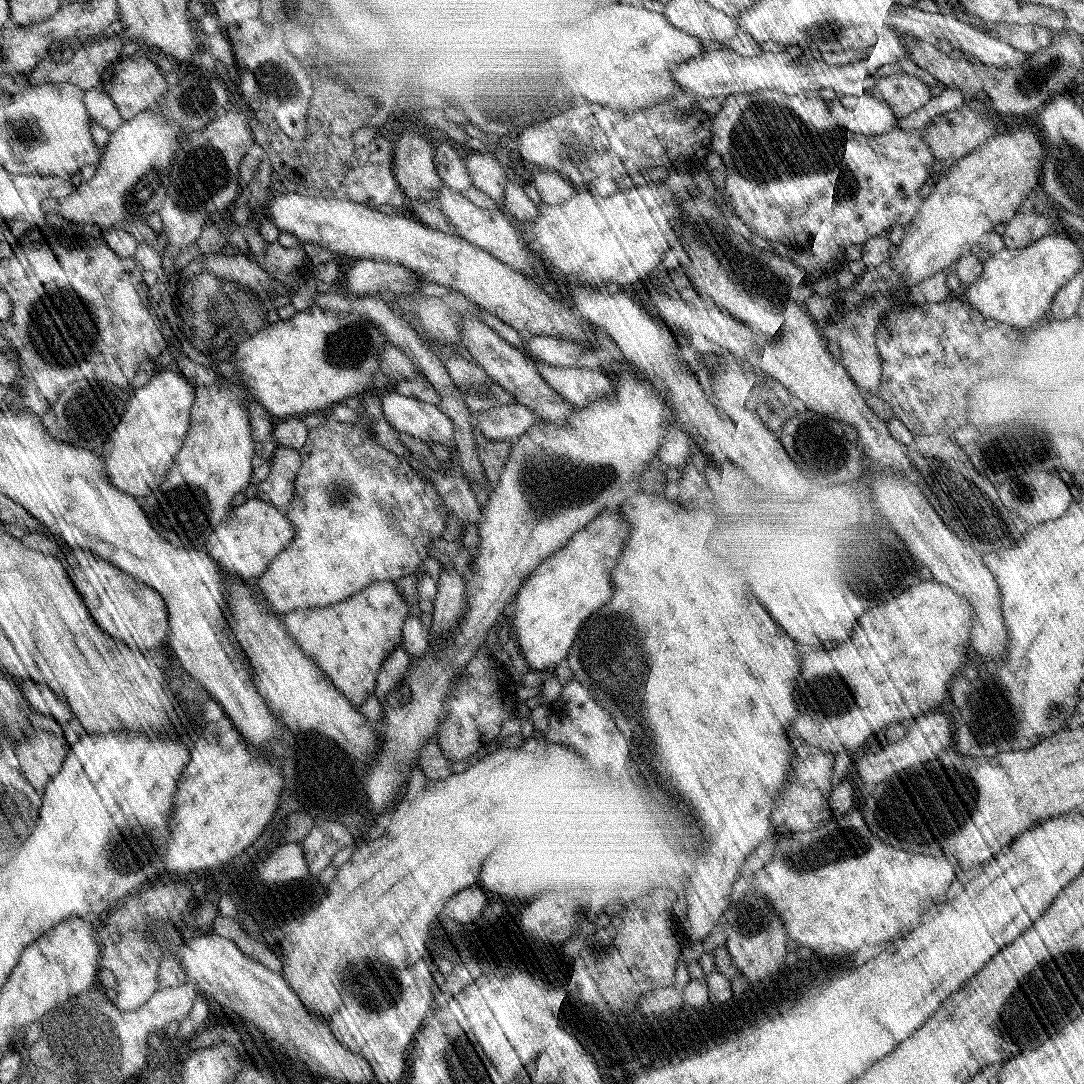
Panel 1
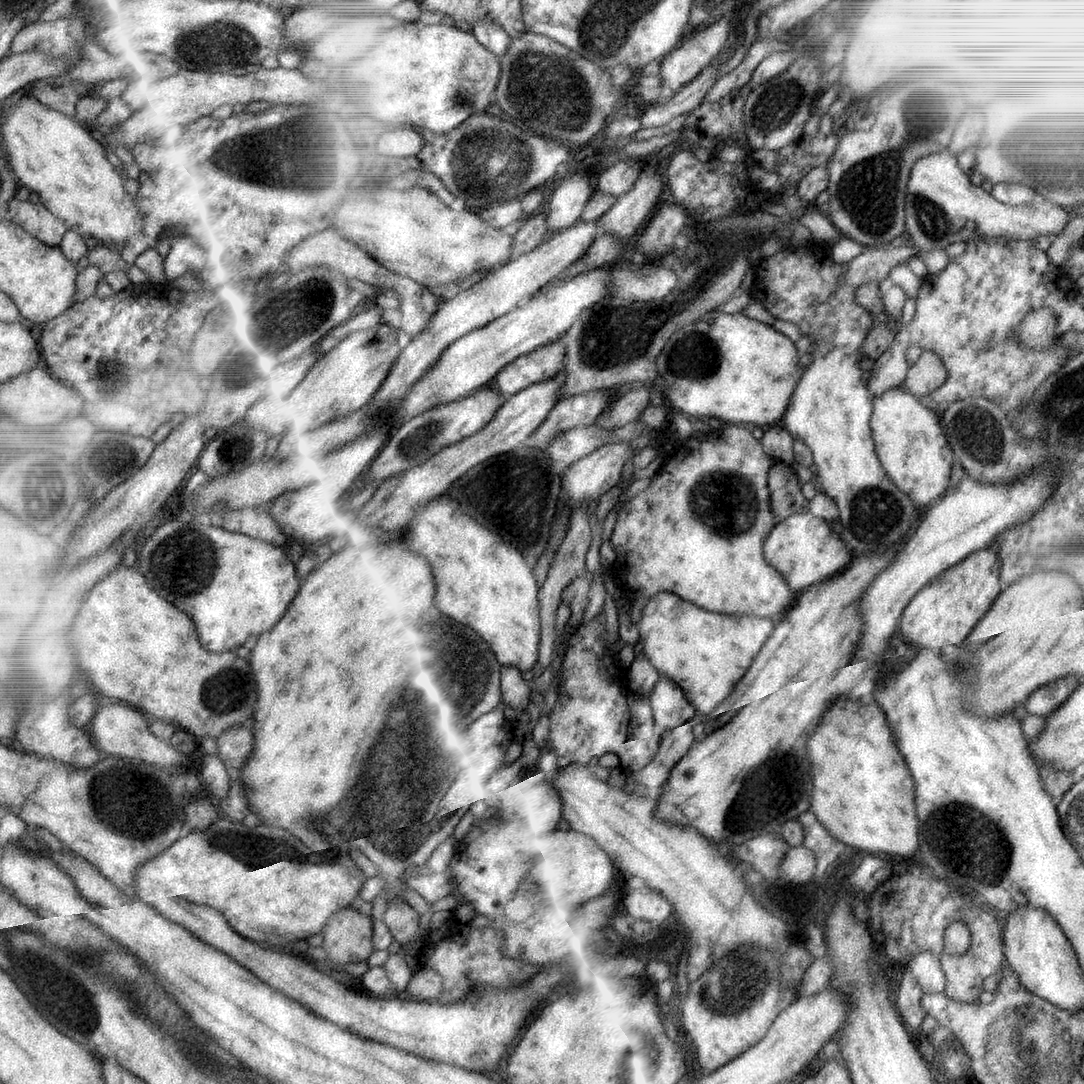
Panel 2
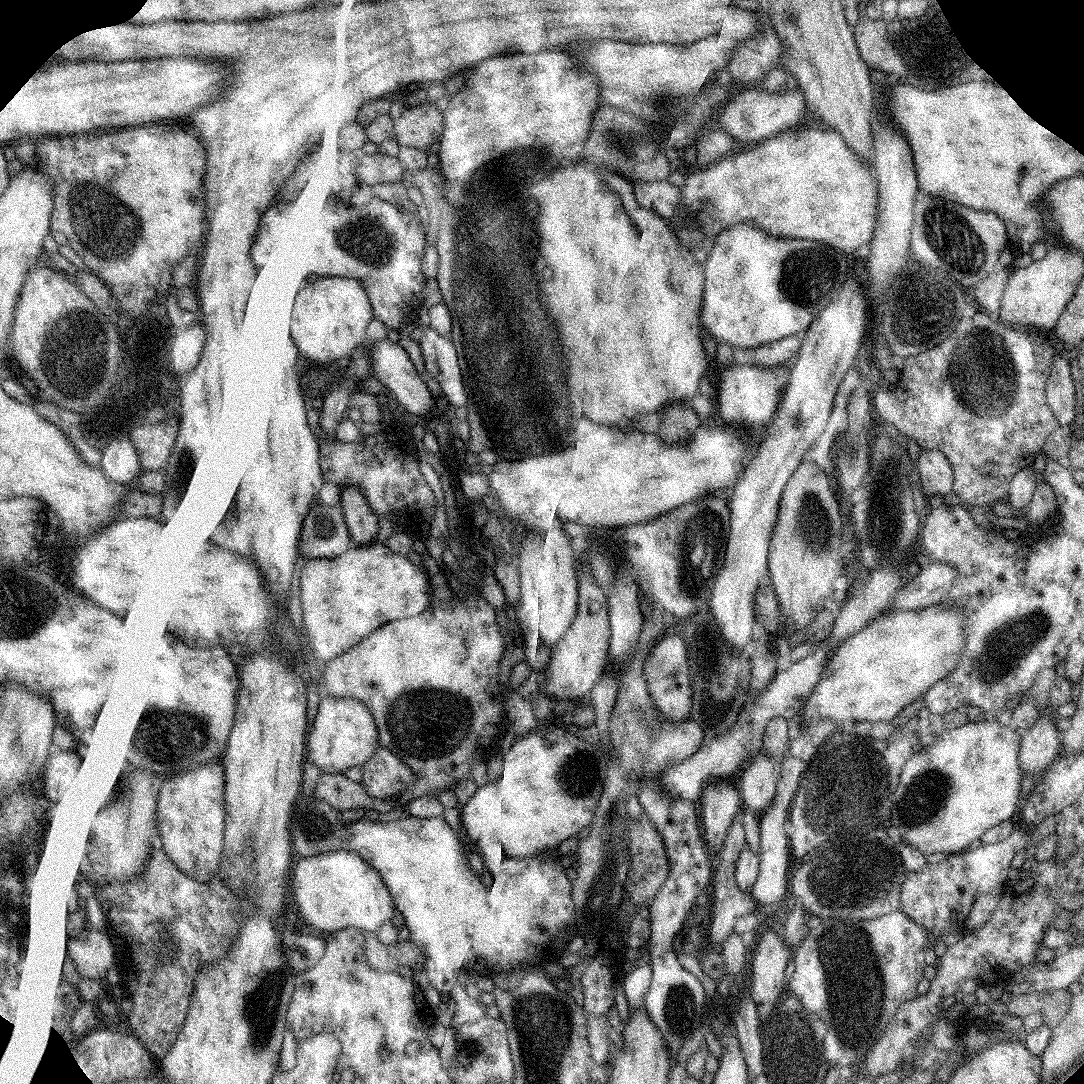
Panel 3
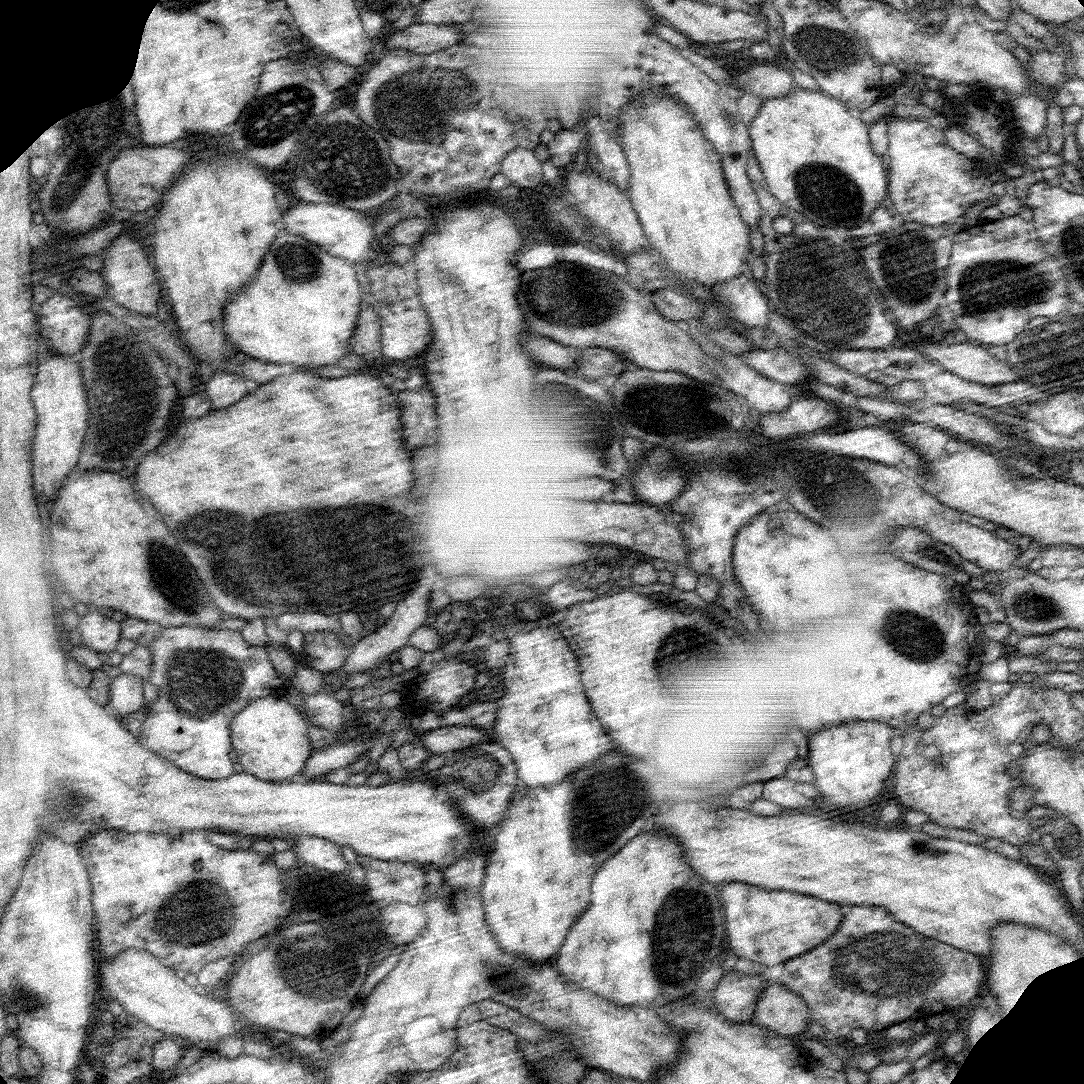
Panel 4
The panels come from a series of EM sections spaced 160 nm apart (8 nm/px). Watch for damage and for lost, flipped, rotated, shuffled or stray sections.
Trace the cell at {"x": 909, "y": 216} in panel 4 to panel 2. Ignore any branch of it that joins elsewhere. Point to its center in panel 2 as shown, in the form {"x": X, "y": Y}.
{"x": 479, "y": 0}

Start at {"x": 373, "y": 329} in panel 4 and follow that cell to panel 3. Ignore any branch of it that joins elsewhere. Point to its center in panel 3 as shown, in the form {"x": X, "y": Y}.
{"x": 775, "y": 353}

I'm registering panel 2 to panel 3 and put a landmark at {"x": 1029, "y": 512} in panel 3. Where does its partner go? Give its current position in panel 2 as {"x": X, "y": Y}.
{"x": 176, "y": 251}

